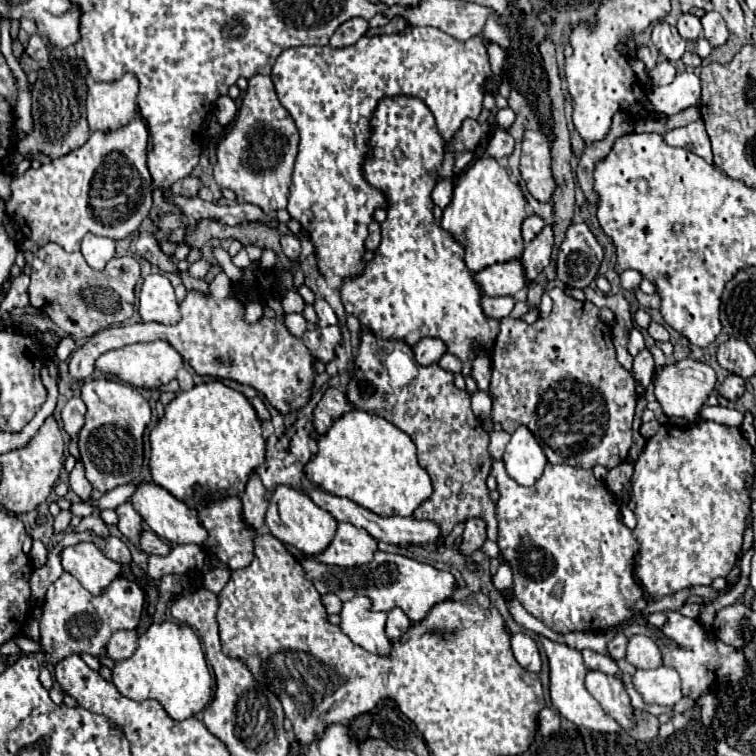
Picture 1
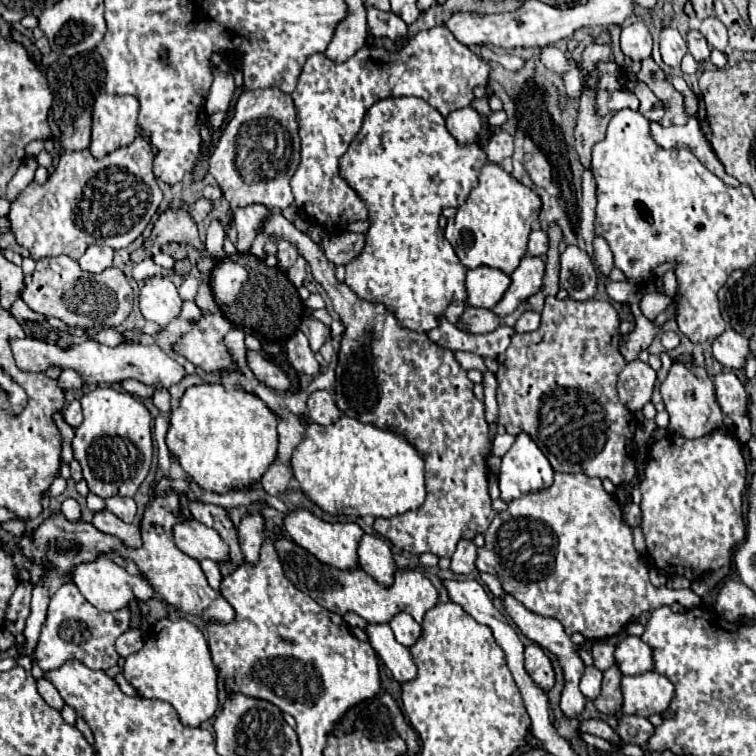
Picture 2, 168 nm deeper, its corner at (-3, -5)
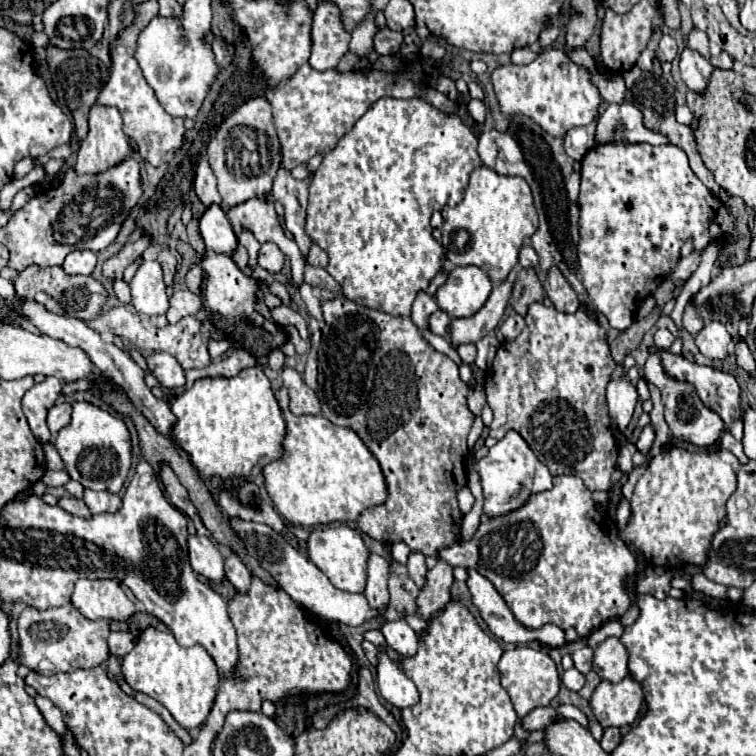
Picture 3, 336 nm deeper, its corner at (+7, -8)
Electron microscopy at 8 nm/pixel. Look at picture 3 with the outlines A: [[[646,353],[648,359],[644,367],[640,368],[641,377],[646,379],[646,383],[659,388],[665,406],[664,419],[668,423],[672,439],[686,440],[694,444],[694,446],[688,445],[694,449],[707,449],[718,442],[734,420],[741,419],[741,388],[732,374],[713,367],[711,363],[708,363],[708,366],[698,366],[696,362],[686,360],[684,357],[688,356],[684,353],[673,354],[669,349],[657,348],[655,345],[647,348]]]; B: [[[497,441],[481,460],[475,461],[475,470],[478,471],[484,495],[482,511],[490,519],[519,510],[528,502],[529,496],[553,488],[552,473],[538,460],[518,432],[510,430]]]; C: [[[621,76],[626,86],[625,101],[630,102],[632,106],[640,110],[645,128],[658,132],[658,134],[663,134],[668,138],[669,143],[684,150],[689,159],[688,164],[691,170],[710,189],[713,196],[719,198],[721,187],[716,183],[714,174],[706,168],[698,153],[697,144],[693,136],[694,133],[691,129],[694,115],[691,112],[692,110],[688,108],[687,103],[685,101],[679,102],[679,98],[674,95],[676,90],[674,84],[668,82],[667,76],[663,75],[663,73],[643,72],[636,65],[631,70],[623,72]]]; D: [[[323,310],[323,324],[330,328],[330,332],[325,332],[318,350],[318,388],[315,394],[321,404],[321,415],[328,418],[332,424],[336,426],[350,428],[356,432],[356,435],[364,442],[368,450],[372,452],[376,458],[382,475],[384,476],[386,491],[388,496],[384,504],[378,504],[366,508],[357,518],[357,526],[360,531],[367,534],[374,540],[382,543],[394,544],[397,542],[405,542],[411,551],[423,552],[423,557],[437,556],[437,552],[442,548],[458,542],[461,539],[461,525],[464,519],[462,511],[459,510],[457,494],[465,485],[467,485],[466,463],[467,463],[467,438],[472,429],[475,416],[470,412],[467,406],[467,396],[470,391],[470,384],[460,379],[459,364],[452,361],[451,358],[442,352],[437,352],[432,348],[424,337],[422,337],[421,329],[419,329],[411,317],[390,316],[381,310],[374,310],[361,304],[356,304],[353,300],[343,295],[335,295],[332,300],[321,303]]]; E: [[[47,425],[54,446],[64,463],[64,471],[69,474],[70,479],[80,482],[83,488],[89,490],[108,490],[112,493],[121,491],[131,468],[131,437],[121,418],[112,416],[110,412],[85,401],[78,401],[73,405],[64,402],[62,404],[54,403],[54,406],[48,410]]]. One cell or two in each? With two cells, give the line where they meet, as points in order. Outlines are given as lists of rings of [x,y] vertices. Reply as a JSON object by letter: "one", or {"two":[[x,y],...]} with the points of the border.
{"A":{"two":[[648,354],[657,355],[667,375],[689,383],[699,399],[723,421],[726,427]]},"B":"one","C":{"two":[[679,102],[674,107],[673,114],[679,122],[690,126]]},"D":"one","E":{"two":[[73,405],[70,421],[57,432],[53,440]]}}

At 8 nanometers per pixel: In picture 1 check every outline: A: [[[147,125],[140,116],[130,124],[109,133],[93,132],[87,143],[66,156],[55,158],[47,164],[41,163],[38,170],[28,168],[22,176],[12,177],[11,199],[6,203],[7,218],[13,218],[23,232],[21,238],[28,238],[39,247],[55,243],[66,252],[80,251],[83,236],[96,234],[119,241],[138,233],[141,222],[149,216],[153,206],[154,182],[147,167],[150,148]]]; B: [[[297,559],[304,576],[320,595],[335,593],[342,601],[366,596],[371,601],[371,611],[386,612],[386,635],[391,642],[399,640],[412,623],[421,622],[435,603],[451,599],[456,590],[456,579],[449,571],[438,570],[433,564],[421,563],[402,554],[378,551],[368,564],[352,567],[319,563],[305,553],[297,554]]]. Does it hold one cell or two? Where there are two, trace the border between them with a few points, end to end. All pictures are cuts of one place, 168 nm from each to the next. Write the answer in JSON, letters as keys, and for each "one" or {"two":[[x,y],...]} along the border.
{"A":"one","B":{"two":[[387,613],[393,607],[398,607],[412,622]]}}

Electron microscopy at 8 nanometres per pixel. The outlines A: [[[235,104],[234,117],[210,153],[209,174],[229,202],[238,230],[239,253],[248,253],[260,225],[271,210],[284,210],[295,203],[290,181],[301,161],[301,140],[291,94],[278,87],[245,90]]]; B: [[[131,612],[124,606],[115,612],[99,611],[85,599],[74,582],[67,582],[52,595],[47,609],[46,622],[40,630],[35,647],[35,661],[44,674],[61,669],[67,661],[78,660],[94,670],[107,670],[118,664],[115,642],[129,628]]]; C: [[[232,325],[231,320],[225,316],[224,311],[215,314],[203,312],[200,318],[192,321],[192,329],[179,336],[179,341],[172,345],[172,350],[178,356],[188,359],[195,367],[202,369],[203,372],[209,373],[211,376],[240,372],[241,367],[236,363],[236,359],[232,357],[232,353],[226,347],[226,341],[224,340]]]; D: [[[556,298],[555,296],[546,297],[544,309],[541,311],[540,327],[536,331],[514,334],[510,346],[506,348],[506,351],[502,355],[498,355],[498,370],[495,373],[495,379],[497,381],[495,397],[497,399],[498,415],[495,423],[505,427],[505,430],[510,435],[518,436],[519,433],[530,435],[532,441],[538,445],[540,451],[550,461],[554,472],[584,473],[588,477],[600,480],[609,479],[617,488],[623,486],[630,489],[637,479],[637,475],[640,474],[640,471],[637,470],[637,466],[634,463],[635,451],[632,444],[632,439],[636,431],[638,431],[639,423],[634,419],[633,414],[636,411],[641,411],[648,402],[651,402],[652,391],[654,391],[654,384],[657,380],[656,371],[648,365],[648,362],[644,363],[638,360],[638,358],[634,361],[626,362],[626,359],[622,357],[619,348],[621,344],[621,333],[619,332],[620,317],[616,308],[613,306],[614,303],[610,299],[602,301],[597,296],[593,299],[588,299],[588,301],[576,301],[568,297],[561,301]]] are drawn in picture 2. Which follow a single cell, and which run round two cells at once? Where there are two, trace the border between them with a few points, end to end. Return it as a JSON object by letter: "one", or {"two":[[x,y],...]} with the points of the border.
{"A":{"two":[[231,209],[237,206],[259,203],[270,210]]},"B":"one","C":"one","D":{"two":[[626,362],[618,373],[616,388],[621,402],[633,413]]}}

